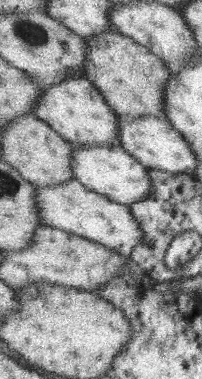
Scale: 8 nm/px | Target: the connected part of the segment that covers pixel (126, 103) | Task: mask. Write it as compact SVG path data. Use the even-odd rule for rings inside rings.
M116 30L89 37L86 42L90 52L86 57L85 77L95 83L117 114L134 119L149 115L166 117L165 96L172 71L164 59Z

